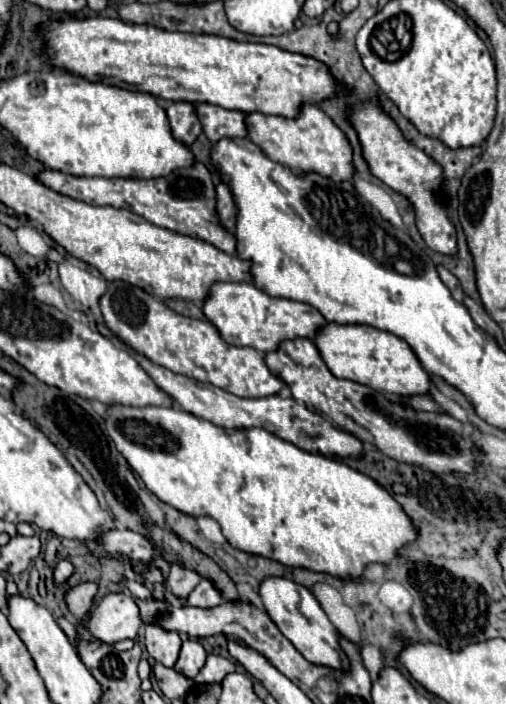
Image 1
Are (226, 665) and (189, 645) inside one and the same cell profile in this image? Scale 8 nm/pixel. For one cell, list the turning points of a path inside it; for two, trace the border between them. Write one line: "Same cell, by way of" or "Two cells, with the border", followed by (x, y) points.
Two cells, with the border (194, 681), (194, 678), (196, 678), (196, 676), (200, 673), (200, 670), (204, 668), (206, 660), (208, 659), (209, 655)

